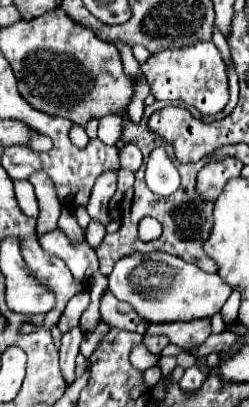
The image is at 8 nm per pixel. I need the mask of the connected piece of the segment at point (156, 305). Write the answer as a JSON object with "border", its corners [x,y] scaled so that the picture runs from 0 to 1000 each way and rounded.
{"border":[[[627,617],[627,622],[538,622],[482,636],[434,681],[442,715],[522,744],[602,794],[691,794],[691,789],[779,789],[851,779],[892,759],[932,720],[932,705],[884,681],[787,661],[787,651],[731,641],[723,631]]]}

